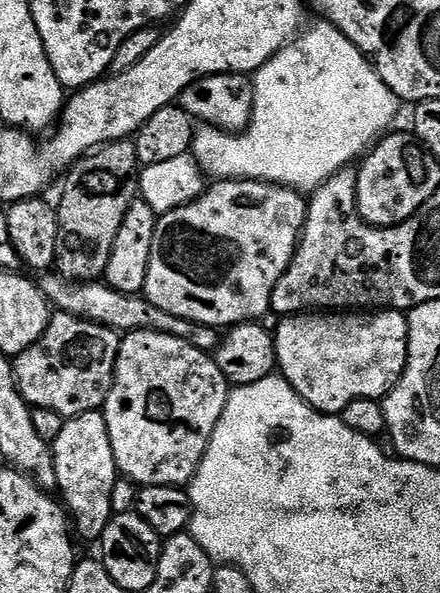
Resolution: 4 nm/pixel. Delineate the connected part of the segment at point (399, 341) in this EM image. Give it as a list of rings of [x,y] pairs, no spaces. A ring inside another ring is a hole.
[[[385,309],[383,311],[348,311],[345,313],[340,311],[309,311],[285,316],[281,321],[284,322],[277,329],[274,329],[276,363],[279,376],[290,383],[290,387],[302,400],[320,413],[339,415],[354,399],[370,399],[371,401],[375,401],[383,398],[385,395],[391,393],[392,386],[404,374],[404,368],[408,362],[408,319],[403,312],[395,309]]]

